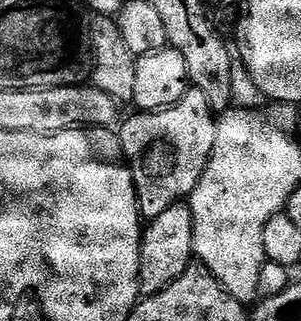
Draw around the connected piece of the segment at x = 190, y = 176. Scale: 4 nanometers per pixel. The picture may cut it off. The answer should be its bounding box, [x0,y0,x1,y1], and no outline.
[121,89,218,220]

